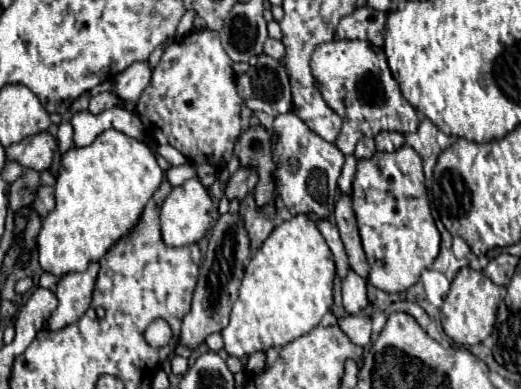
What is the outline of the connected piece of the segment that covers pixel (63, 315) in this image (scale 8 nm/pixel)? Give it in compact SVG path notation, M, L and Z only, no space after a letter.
M91 262L85 272L65 274L55 290L59 306L53 310L49 320L45 322L45 330L61 330L73 322L77 322L91 304L93 286L97 280L99 262Z

